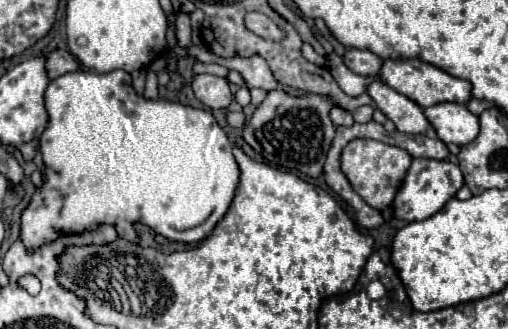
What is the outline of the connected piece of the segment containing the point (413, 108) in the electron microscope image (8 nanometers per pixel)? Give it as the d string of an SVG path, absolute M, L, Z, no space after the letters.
M374 80L366 86L366 92L374 100L376 108L382 110L384 116L390 118L400 132L424 134L430 128L422 108L410 98L406 98L404 94L390 88L388 84Z

